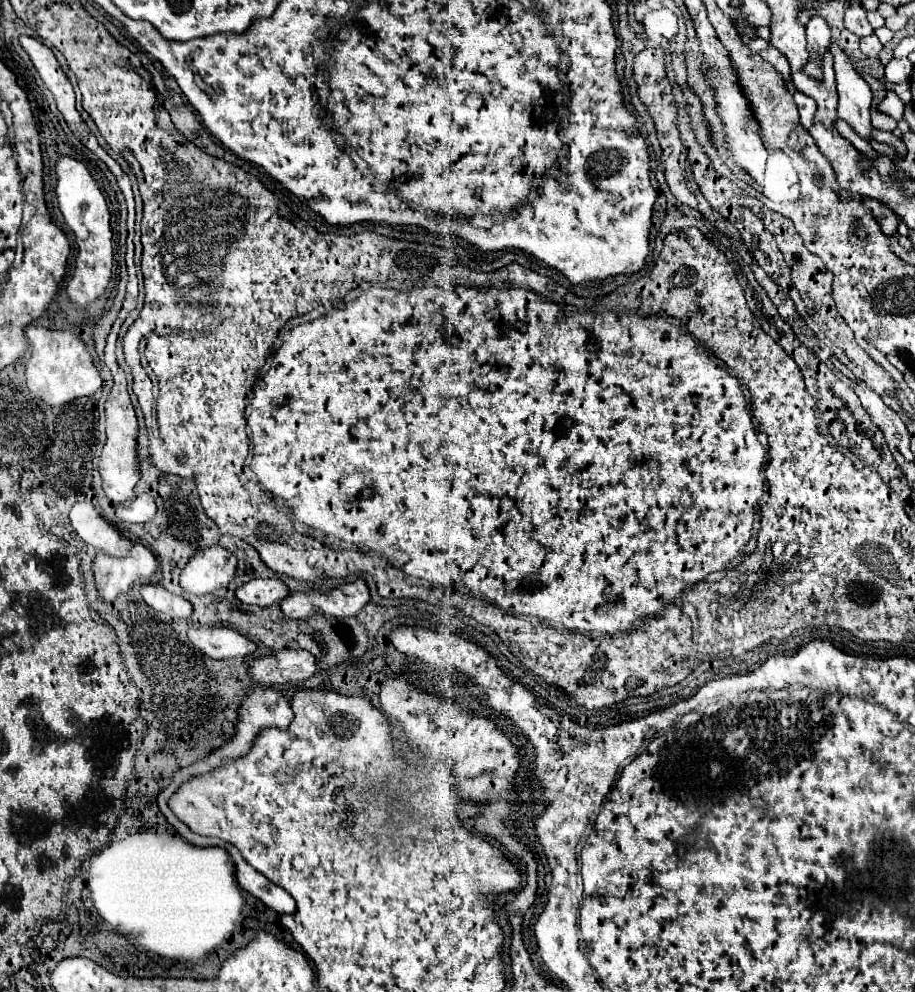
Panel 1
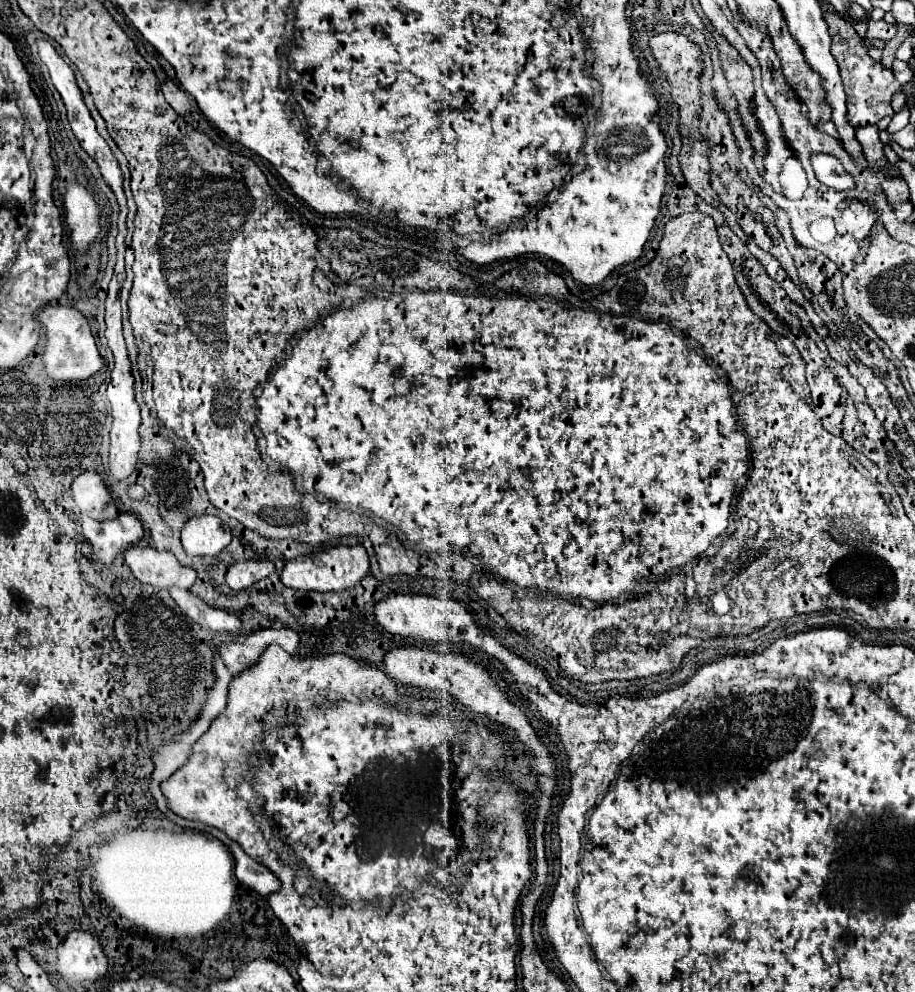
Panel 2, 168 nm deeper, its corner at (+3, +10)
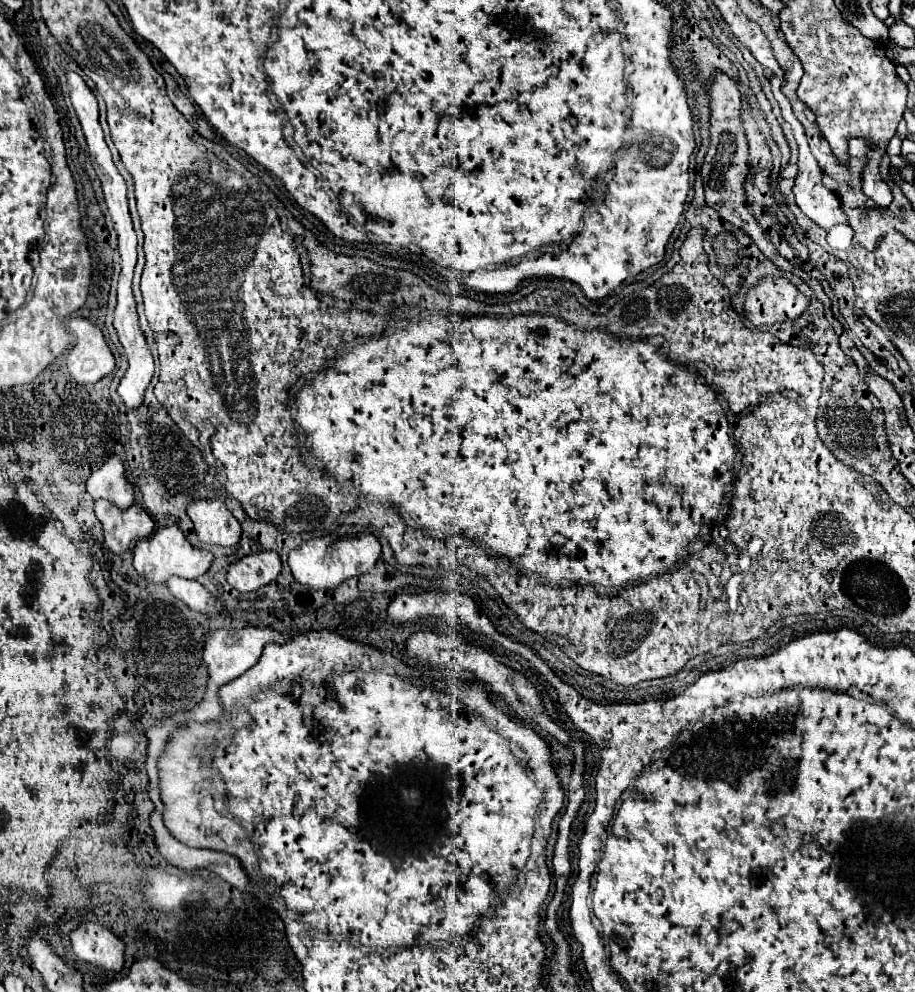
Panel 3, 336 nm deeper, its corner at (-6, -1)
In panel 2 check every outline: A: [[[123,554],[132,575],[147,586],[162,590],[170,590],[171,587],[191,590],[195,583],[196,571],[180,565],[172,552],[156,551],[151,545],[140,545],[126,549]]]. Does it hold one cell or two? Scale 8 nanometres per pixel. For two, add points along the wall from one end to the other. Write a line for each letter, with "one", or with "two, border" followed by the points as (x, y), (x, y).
A: one

